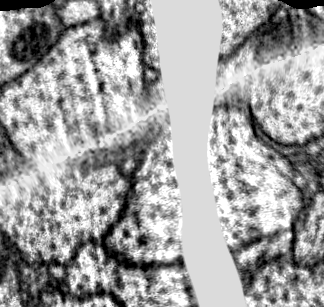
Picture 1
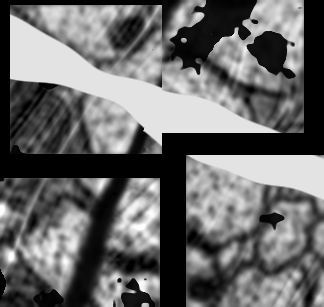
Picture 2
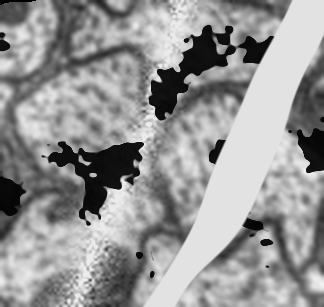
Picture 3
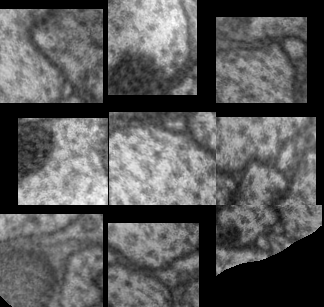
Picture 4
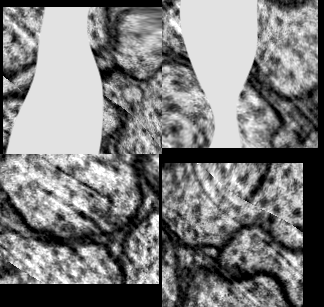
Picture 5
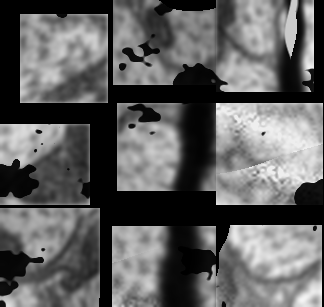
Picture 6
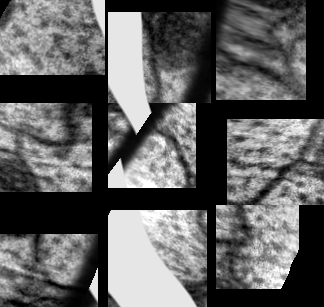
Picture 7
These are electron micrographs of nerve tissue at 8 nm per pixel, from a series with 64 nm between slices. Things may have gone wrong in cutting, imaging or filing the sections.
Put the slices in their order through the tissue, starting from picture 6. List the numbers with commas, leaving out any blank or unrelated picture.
6, 2, 4, 1, 5, 7, 3

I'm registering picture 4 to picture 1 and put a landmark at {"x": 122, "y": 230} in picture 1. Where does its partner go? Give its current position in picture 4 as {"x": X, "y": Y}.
{"x": 223, "y": 185}

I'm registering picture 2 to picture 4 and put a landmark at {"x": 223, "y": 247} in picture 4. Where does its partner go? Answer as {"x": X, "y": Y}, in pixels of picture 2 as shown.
{"x": 218, "y": 292}

